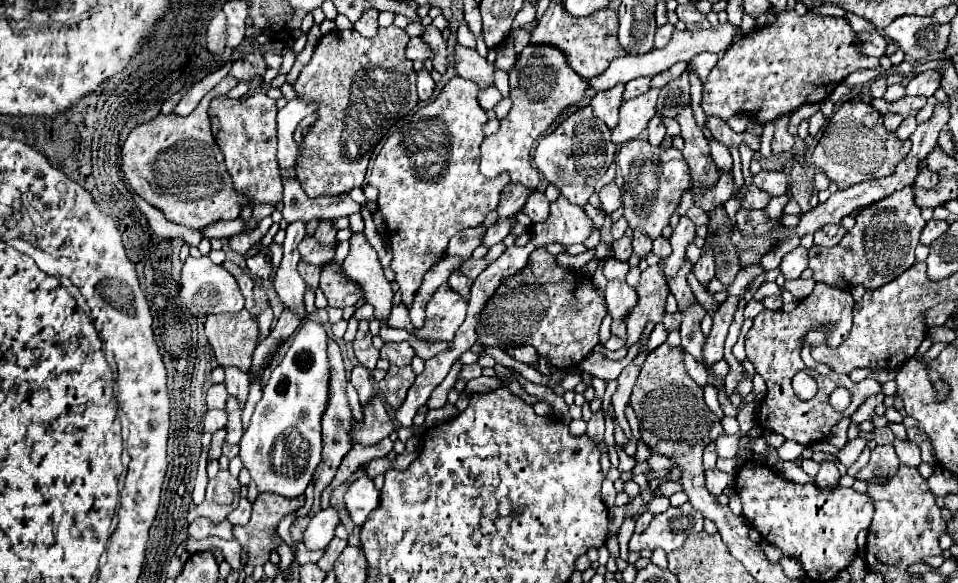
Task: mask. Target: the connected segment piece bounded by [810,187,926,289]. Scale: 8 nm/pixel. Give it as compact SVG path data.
M912 187L896 191L894 195L858 211L854 229L848 231L836 247L828 249L812 245L810 269L814 271L814 279L838 289L852 289L854 285L864 285L866 289L882 287L914 265L914 249L924 223L926 221L914 203Z

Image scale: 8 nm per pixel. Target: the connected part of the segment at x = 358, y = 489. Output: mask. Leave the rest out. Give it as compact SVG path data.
M360 477L356 479L346 495L344 495L344 501L346 501L346 507L350 511L350 517L356 525L362 525L368 517L370 511L374 511L378 507L378 501L380 501L380 491L374 487L372 479L370 477Z

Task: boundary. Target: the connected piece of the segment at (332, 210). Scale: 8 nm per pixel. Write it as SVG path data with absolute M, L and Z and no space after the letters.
M284 179L284 209L282 215L288 223L312 221L312 219L338 219L360 213L360 205L350 199L350 195L340 197L316 197L310 199L298 179Z

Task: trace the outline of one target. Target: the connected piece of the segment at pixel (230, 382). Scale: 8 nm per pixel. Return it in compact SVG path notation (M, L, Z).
M226 367L226 389L230 395L238 397L240 401L246 401L248 397L248 385L250 385L250 375L240 371L238 367Z

